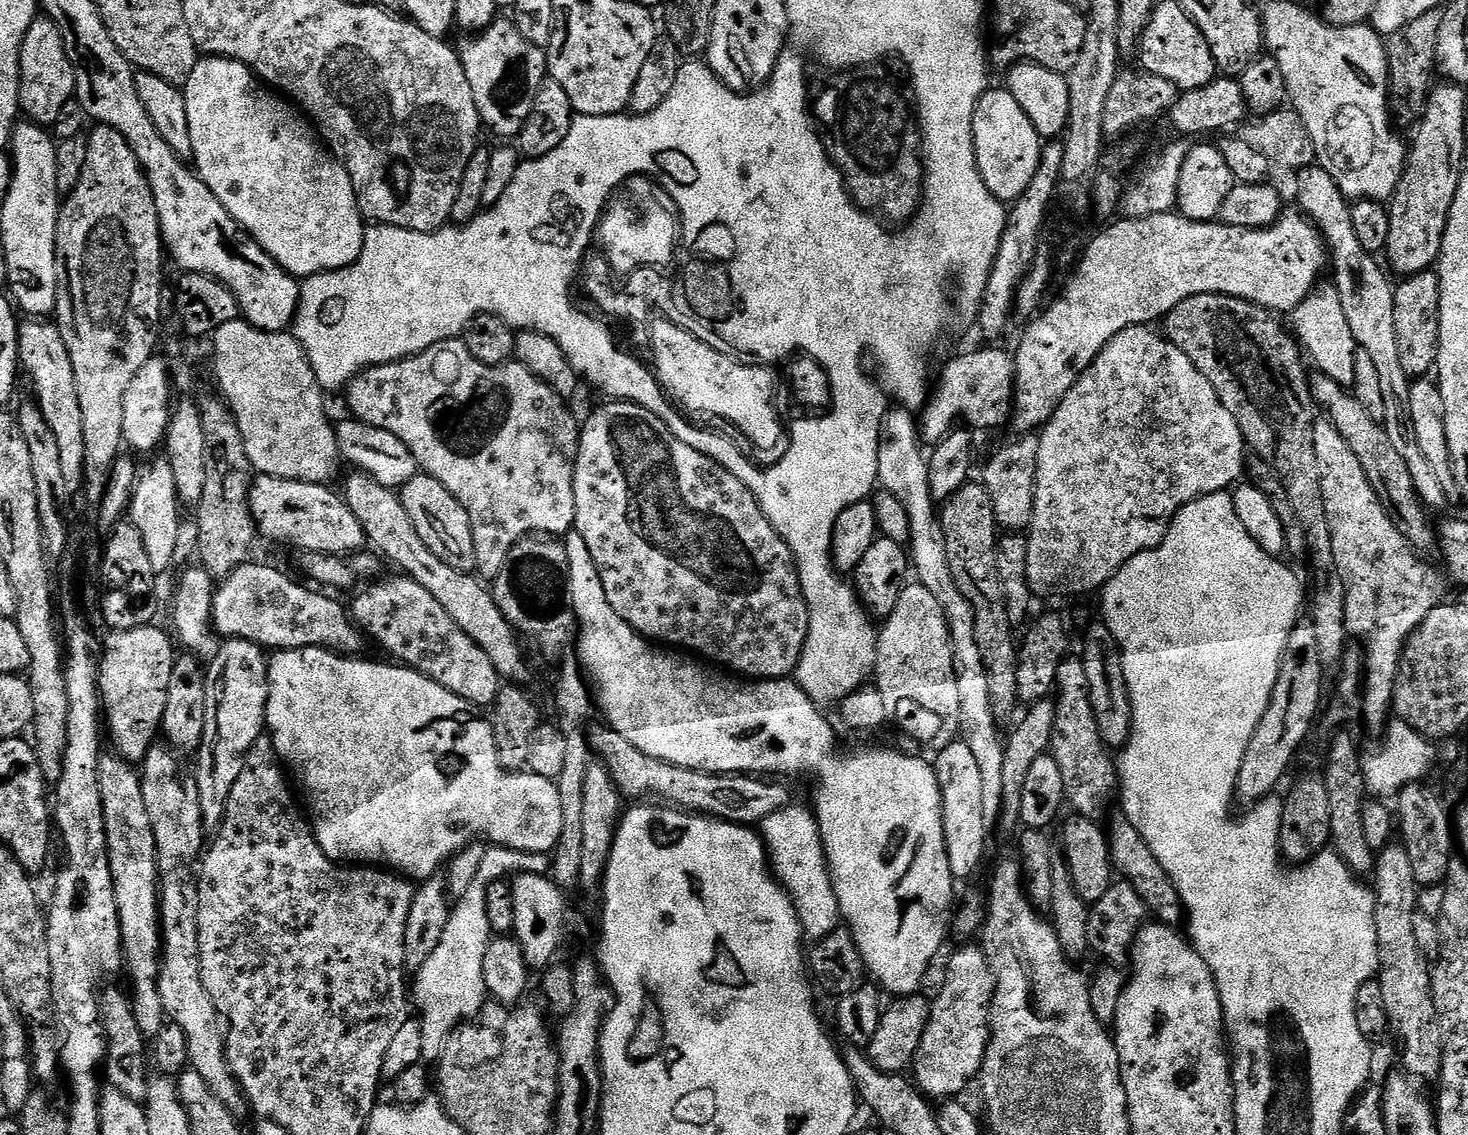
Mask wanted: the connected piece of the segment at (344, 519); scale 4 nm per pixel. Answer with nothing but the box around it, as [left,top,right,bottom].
[248,475,366,556]

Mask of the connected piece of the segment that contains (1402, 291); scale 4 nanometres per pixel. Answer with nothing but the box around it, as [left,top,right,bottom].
[1394,270,1440,378]

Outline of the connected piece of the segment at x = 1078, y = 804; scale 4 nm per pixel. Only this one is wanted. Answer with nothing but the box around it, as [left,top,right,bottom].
[1050,655,1118,818]

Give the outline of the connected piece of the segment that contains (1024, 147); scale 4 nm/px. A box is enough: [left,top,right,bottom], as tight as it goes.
[972,90,1042,202]

